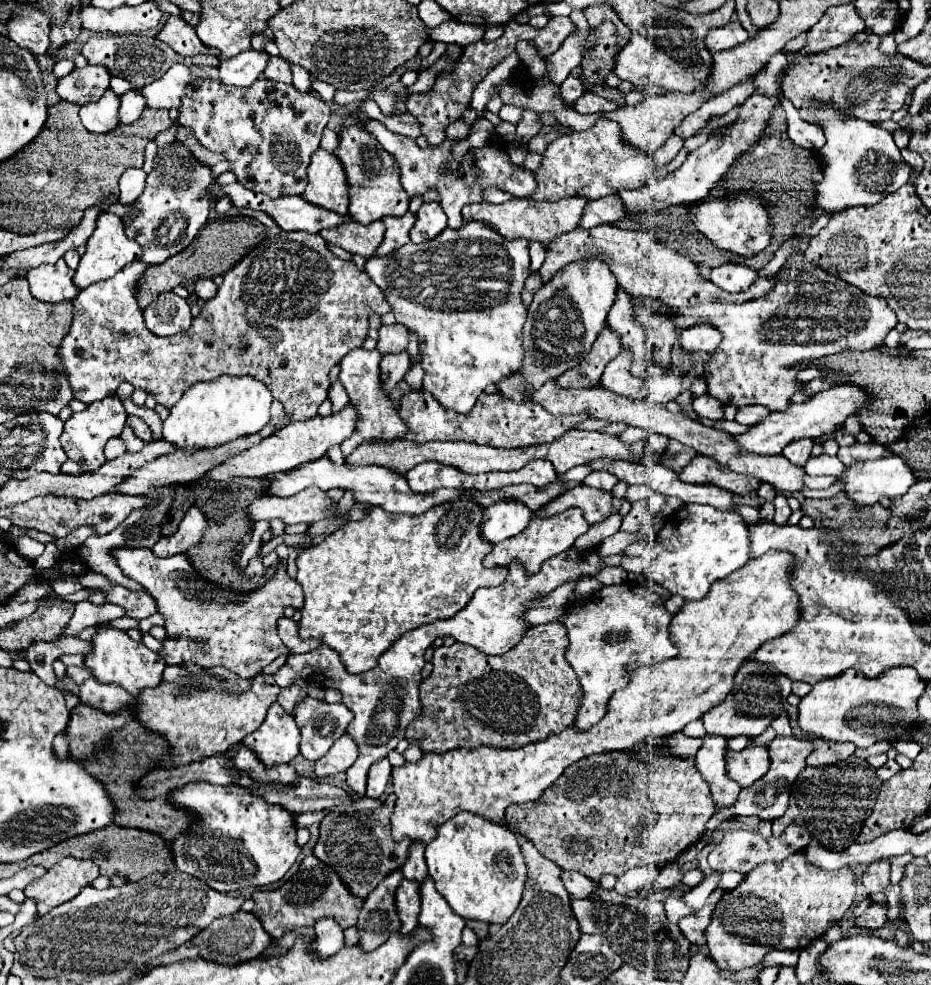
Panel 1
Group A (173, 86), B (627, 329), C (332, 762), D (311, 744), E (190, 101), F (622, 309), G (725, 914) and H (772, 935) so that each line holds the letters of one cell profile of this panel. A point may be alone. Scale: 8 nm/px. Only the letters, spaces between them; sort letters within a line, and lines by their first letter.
A
B F
C
D
E
G H

